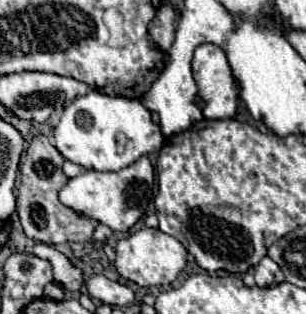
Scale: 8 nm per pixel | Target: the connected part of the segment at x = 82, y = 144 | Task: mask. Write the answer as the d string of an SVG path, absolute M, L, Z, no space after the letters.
M98 90L76 98L64 110L64 116L54 128L54 140L66 160L98 172L118 172L134 164L140 156L160 152L164 144L160 126L152 122L150 110L144 108L140 100L108 96Z

